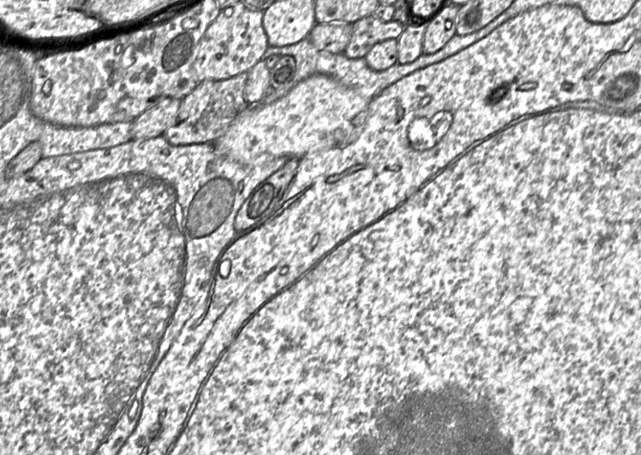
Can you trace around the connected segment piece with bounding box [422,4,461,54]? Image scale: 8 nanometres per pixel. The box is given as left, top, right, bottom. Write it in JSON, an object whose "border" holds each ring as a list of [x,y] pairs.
{"border":[[[452,4],[446,7],[425,27],[423,54],[436,53],[456,34],[457,13],[460,6]]]}

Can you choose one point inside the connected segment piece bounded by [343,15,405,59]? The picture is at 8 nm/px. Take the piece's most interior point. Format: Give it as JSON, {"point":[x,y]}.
{"point":[370,30]}

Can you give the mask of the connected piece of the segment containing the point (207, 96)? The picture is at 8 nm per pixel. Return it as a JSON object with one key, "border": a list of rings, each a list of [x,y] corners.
{"border":[[[247,72],[226,80],[205,80],[186,95],[182,101],[173,126],[164,136],[173,146],[213,143],[222,136],[234,119],[249,105],[244,99],[244,88],[248,79]]]}

